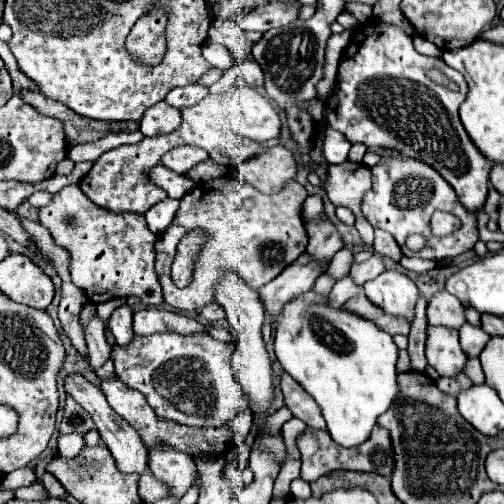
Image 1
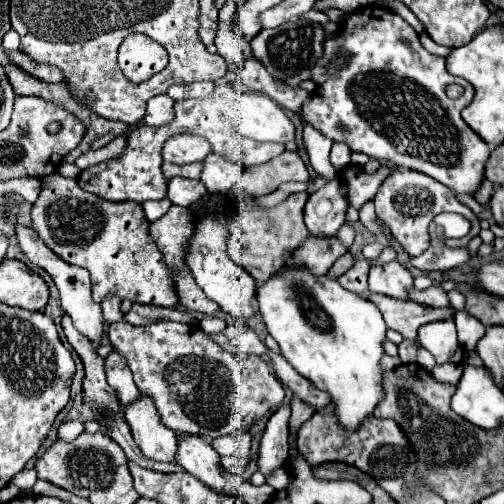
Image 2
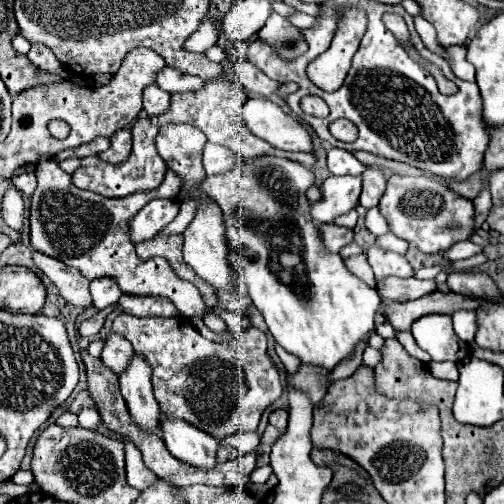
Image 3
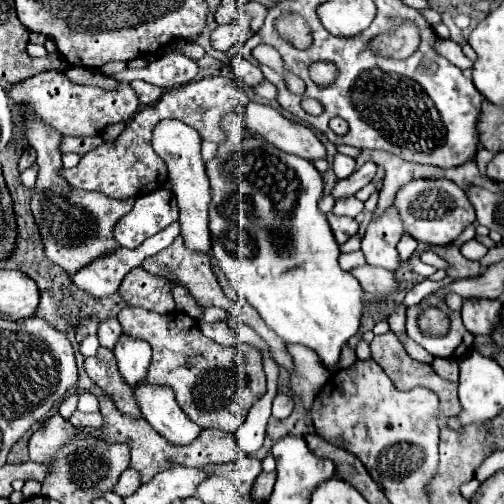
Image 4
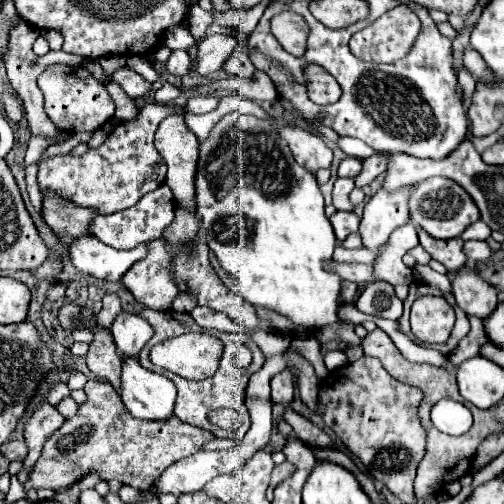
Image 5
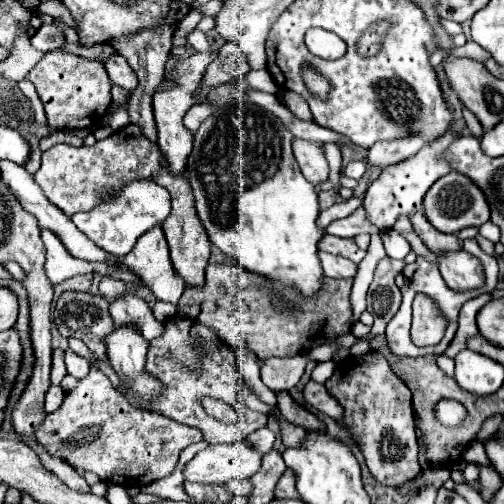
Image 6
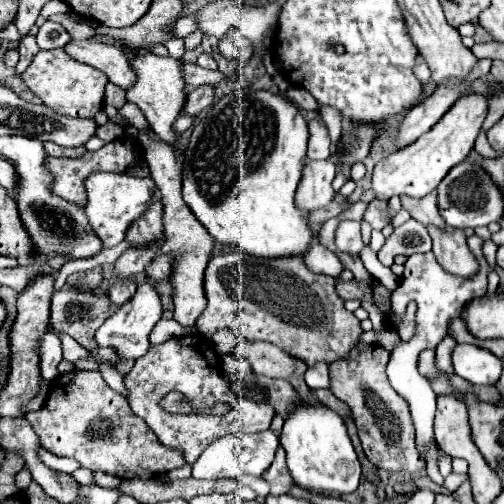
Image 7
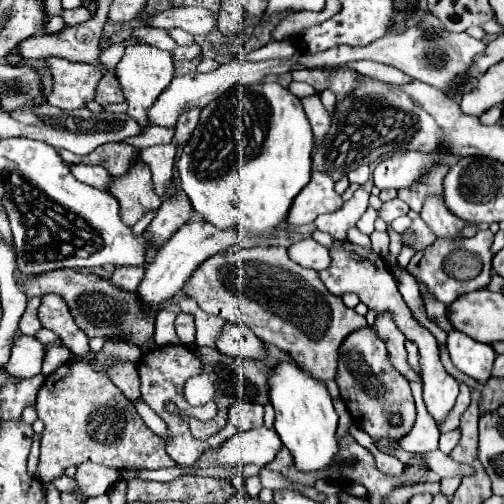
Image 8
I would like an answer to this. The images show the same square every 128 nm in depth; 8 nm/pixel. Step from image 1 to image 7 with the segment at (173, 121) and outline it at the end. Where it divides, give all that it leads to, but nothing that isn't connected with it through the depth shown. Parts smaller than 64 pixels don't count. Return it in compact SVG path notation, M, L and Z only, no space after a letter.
M72 40L64 50L72 58L102 70L108 76L108 80L118 88L128 90L136 84L136 74L126 54L116 46L94 42L94 40Z

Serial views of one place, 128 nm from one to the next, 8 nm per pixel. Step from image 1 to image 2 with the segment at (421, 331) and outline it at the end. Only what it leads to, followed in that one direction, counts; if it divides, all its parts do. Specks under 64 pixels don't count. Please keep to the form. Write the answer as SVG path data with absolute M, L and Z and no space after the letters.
M402 340L402 344L398 346L398 354L400 354L402 364L416 364L418 342L416 340Z

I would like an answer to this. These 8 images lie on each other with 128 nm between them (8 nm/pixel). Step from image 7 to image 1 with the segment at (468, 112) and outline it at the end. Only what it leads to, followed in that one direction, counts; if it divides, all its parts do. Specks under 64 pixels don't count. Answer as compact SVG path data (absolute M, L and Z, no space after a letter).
M386 270L364 284L364 294L374 306L384 310L386 314L404 318L406 322L414 320L418 288L406 274Z

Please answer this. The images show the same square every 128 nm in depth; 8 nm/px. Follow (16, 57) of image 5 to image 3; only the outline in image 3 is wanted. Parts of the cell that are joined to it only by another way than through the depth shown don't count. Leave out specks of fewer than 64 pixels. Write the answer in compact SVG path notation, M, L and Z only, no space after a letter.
M46 160L36 166L38 188L32 194L30 208L30 242L32 248L52 256L68 266L78 268L88 280L112 278L124 294L132 296L164 296L186 318L204 318L206 308L200 300L200 292L186 280L180 280L164 258L138 258L134 242L130 240L130 220L152 198L176 198L182 178L174 170L166 170L160 188L152 194L138 192L126 198L104 198L100 194L80 190L72 184L72 176L66 174L56 160Z

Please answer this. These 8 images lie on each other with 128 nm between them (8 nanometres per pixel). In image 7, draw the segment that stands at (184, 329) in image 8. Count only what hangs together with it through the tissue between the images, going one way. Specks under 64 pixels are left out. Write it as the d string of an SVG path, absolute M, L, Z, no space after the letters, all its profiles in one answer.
M150 128L138 130L138 140L144 148L144 158L150 168L150 178L156 182L156 188L162 196L164 204L164 232L166 242L162 244L162 252L172 256L172 276L168 282L172 284L172 298L174 298L174 320L186 328L192 328L196 318L206 308L206 294L204 294L204 270L208 264L208 258L212 254L212 238L208 236L208 230L192 216L192 210L188 204L184 204L182 198L182 168L176 162L174 148L164 144Z

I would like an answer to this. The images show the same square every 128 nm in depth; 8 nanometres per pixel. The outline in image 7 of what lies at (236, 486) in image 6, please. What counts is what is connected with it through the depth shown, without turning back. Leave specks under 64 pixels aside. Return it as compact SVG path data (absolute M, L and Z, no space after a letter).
M242 476L240 478L242 484L250 486L258 496L268 496L268 484L262 478L254 478L254 476Z

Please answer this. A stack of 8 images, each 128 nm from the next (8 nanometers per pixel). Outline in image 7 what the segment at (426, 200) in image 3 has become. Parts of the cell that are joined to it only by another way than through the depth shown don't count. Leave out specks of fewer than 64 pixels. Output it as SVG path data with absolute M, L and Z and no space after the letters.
M464 160L452 168L448 176L438 184L438 210L450 228L488 226L490 222L500 220L500 192L496 192L496 186L492 180L488 180L488 174L480 166L472 164L472 160Z

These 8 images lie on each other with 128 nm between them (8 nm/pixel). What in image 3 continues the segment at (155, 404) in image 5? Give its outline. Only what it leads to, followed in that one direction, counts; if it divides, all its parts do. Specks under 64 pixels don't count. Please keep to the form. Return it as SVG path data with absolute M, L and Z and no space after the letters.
M164 420L162 440L174 458L194 468L214 470L214 466L218 464L218 442L206 432L200 432L198 428L184 424L184 420Z

